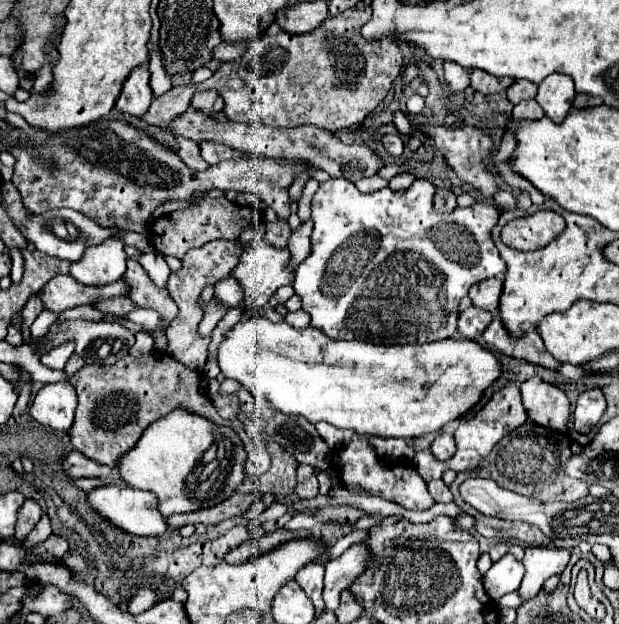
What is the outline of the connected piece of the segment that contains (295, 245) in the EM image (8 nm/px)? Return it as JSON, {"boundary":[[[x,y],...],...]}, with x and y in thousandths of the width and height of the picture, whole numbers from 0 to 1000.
{"boundary":[[[504,356],[488,359],[465,385],[465,401],[468,401],[468,420],[465,433],[475,436],[475,429],[501,407],[501,372],[504,372]]]}

